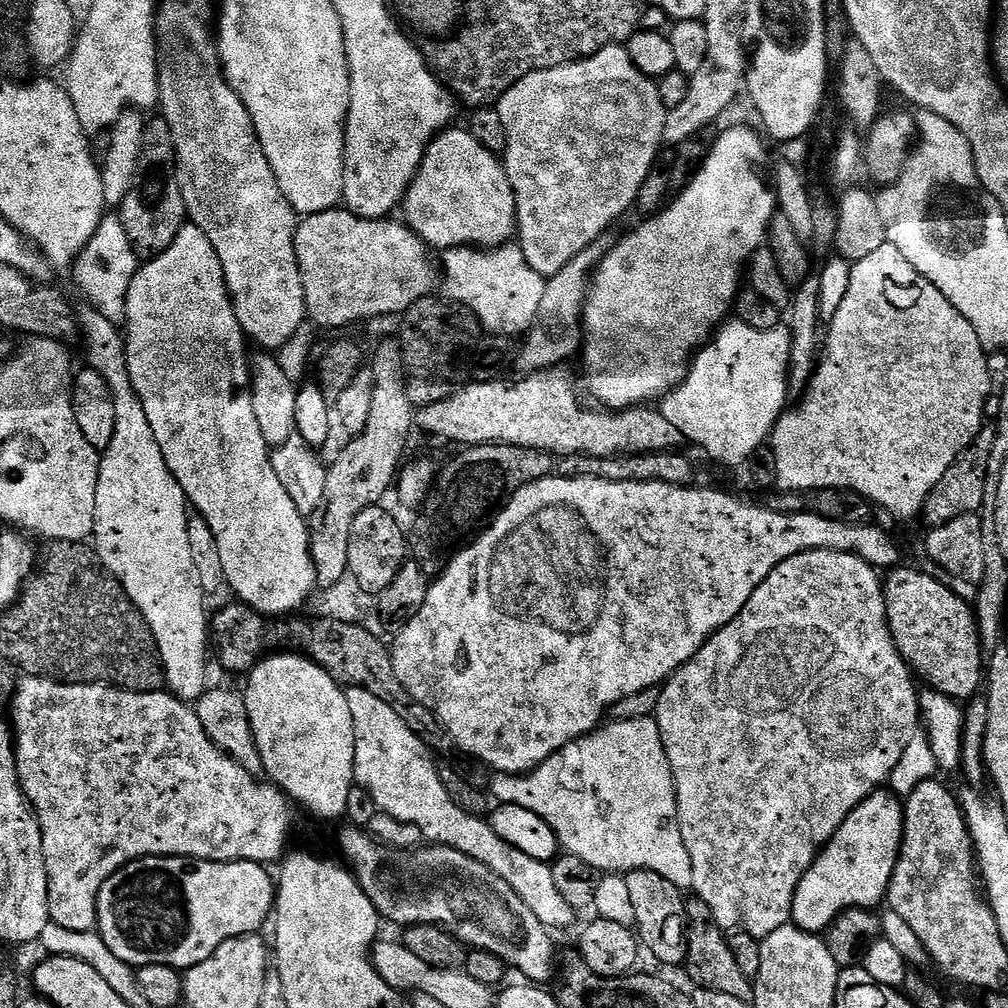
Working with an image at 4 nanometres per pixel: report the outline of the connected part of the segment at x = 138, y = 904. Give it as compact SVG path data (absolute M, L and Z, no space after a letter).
M143 856L141 860L132 860L126 866L119 868L104 883L100 891L98 914L96 915L100 937L106 942L106 946L110 946L110 950L118 958L122 958L122 962L132 965L133 969L139 970L151 964L161 964L162 966L170 966L171 968L179 968L181 970L193 968L202 962L206 962L206 958L210 958L210 954L214 954L214 950L218 950L218 946L222 946L222 942L233 940L236 936L250 936L259 933L261 931L260 927L267 920L269 923L270 917L274 912L278 888L274 883L273 873L271 876L268 871L269 869L265 865L255 864L252 860L217 862L215 860L190 860L186 856Z

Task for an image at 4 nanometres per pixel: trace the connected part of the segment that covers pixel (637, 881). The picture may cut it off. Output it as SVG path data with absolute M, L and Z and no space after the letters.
M645 868L627 873L624 881L634 905L634 928L643 947L647 951L649 948L653 958L664 964L683 965L688 955L689 941L686 932L684 936L684 927L688 924L688 908L684 905L685 893L678 886L674 886L670 878L662 878L662 874Z

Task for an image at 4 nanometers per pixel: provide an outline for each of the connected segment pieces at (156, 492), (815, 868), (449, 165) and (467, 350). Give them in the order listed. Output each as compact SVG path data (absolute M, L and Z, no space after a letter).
M81 311L78 316L82 340L88 343L86 364L102 374L110 386L116 419L114 438L110 438L110 446L102 450L100 458L98 502L94 510L94 541L97 544L94 551L146 618L156 645L160 648L160 657L164 663L162 675L172 695L185 702L195 702L209 683L210 612L204 609L206 594L202 590L202 582L198 582L198 566L194 566L194 554L190 554L190 505L184 497L182 486L178 486L178 478L170 474L170 466L166 466L166 458L162 458L162 446L158 446L158 438L154 438L154 430L150 430L150 418L146 418L146 410L142 410L142 402L130 382L126 340L121 329L119 332L112 325L115 323L101 312L87 311Z
M877 790L861 802L858 807L853 810L846 818L846 822L842 822L842 826L832 836L831 842L825 844L820 855L817 856L810 870L806 870L806 874L802 878L802 882L798 882L798 890L794 894L794 906L792 907L791 923L797 928L801 928L803 932L813 934L827 933L828 929L849 910L872 910L875 909L875 904L883 905L888 895L888 888L892 885L892 875L896 869L896 864L900 860L900 848L904 844L904 804L901 797L893 794L888 790Z
M449 127L428 143L420 168L402 201L403 219L433 249L503 246L513 239L516 232L516 199L508 174L497 153L486 150L486 146L479 144L471 132L456 127Z
M436 294L423 296L414 302L414 306L403 313L402 320L404 325L400 328L398 339L404 359L404 373L408 379L410 402L414 406L423 406L450 398L469 379L470 365L482 340L480 320L465 304L447 298L439 300Z

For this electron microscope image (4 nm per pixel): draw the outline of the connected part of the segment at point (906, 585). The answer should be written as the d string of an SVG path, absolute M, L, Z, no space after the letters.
M904 567L891 569L883 581L888 625L896 649L931 691L951 696L957 702L971 701L986 680L986 653L980 643L973 605L951 592L942 581L916 568Z

